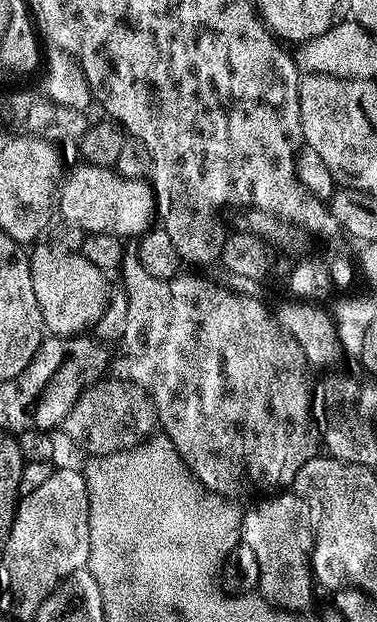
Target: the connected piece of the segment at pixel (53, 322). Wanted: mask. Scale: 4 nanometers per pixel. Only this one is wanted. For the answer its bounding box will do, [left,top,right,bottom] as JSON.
[29,245,110,337]

